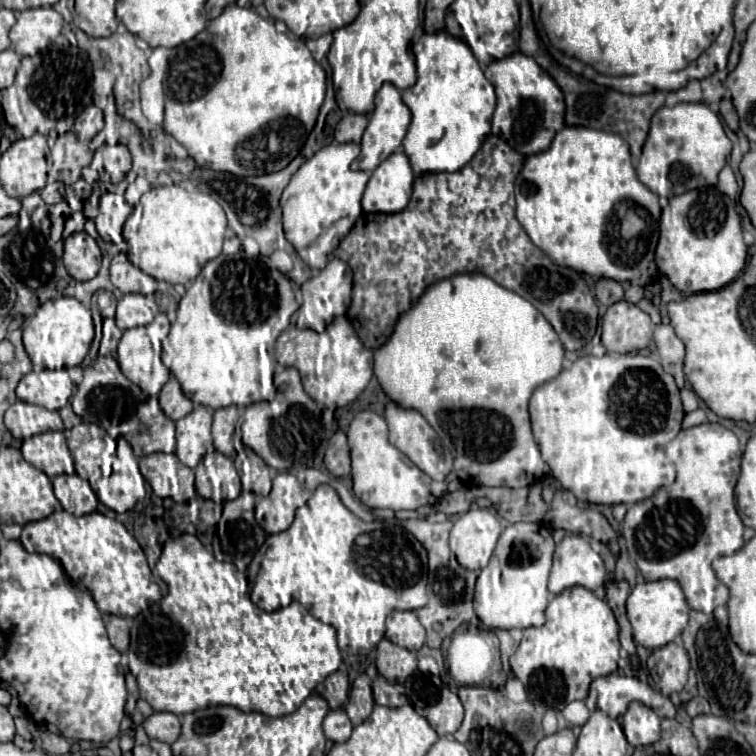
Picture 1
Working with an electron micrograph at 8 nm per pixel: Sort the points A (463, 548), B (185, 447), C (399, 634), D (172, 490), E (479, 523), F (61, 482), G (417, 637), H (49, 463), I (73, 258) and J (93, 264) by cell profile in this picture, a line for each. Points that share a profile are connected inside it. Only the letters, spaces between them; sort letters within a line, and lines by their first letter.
A E
B
C G
D
F
H
I J

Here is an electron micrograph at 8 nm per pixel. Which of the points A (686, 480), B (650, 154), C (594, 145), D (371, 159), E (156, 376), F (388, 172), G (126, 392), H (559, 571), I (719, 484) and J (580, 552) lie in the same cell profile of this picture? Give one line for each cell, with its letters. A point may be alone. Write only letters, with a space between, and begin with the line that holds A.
A I
B
C
D
E
F
G
H J

